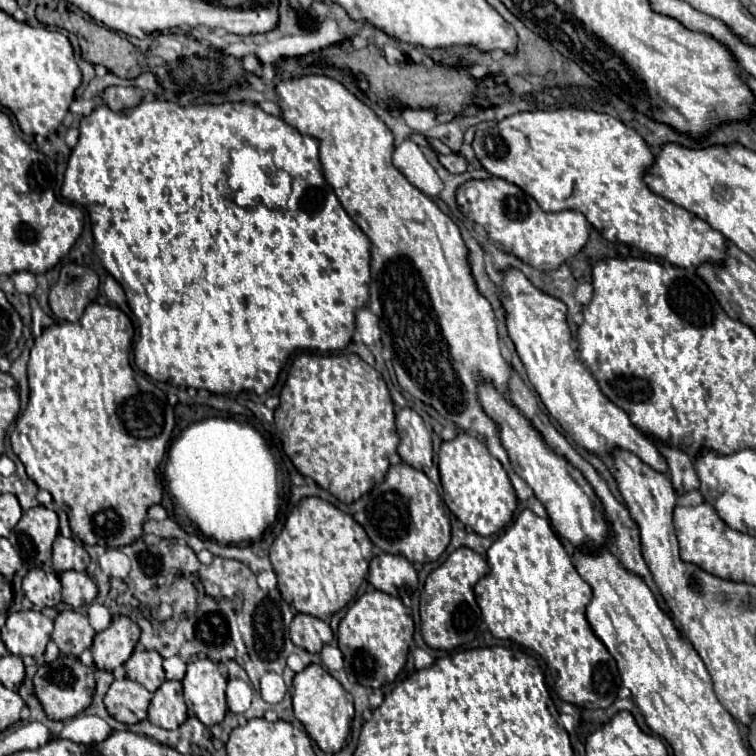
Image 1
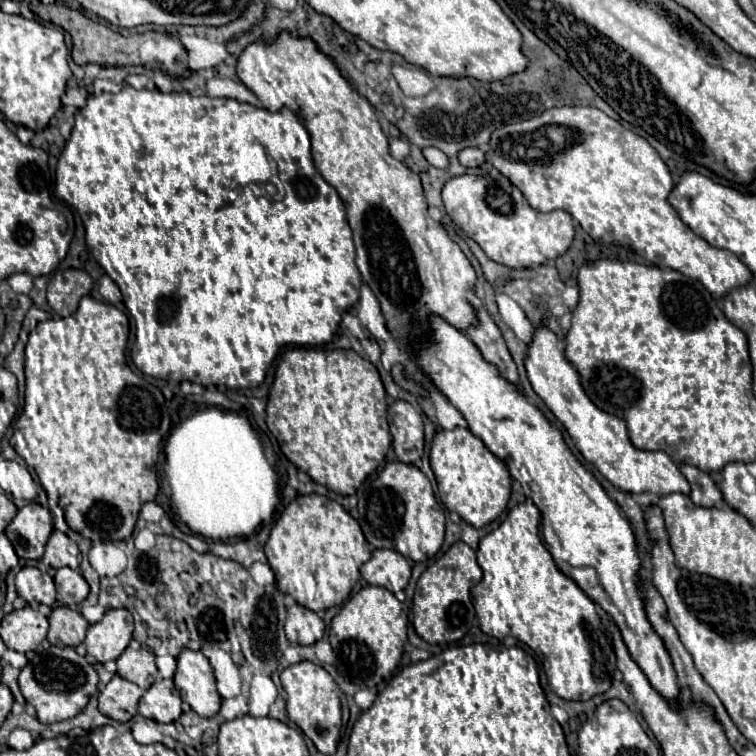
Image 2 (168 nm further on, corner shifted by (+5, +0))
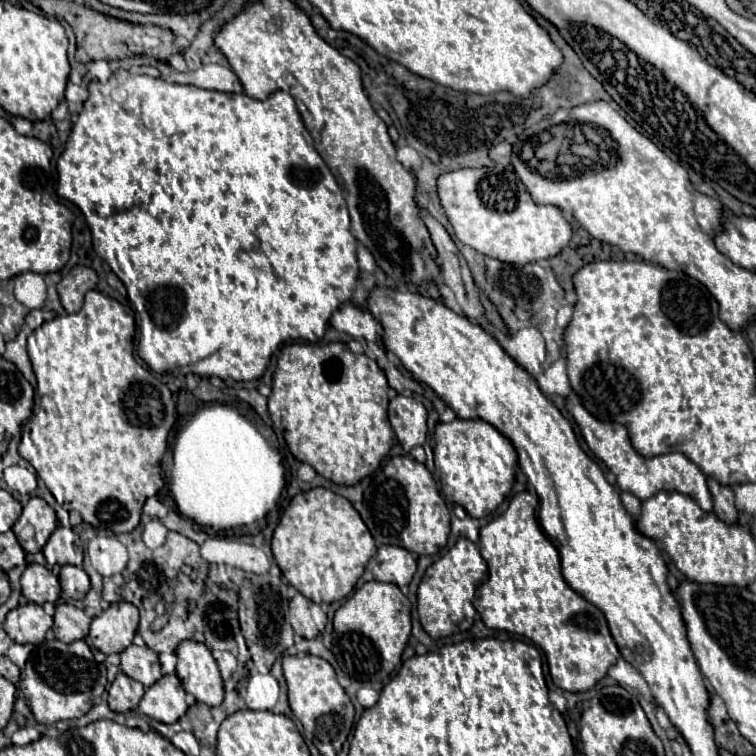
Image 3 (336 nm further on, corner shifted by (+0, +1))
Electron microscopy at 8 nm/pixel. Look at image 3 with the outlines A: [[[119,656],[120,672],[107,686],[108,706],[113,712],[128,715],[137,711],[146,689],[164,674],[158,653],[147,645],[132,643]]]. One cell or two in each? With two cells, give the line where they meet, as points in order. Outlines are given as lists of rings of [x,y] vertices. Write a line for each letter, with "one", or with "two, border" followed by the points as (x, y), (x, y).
A: two, border (120, 671), (136, 679), (145, 689)

